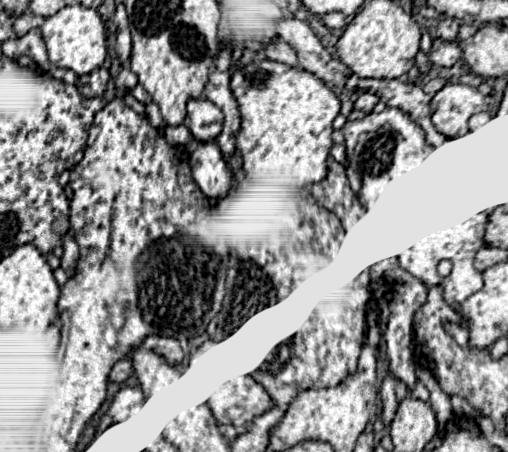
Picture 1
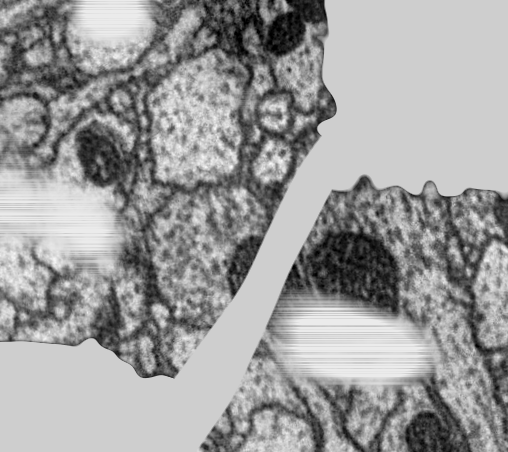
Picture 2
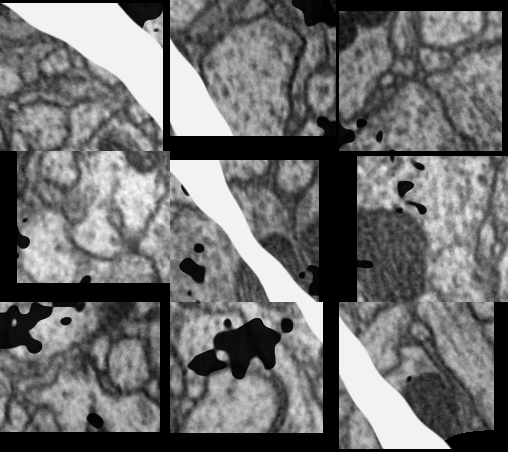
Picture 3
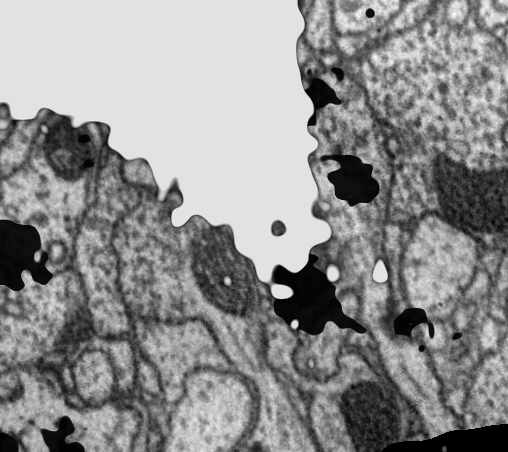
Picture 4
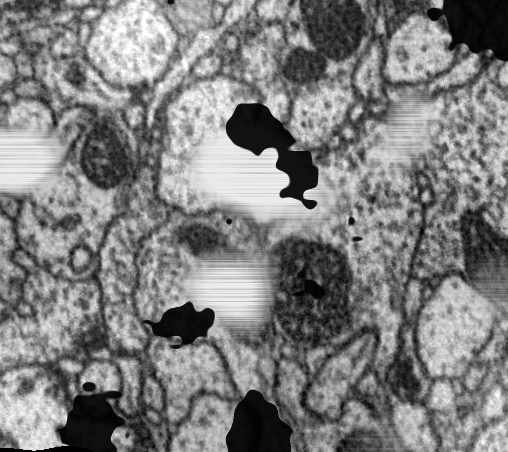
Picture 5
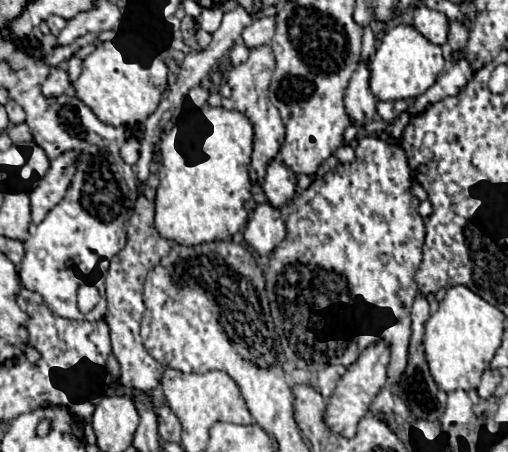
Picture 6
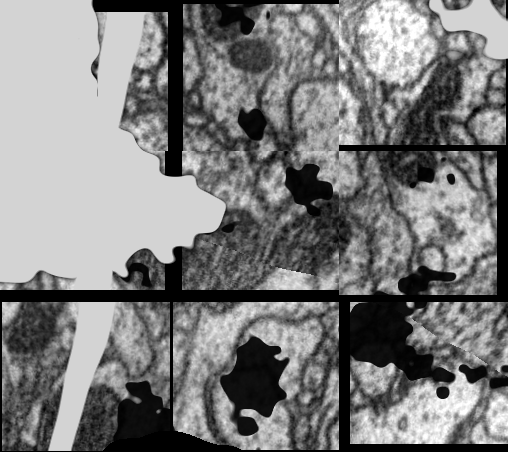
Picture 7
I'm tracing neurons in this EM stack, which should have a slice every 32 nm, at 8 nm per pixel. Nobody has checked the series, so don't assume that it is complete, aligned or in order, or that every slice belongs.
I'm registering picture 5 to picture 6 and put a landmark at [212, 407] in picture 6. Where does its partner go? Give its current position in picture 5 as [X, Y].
[197, 377]

